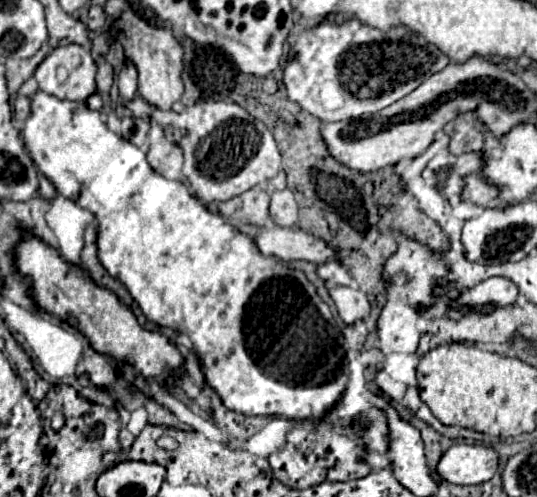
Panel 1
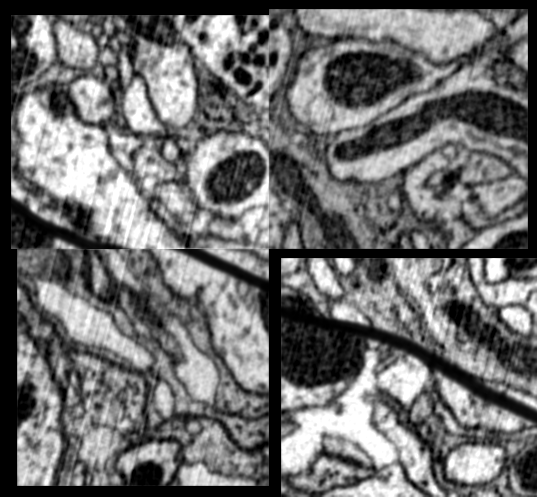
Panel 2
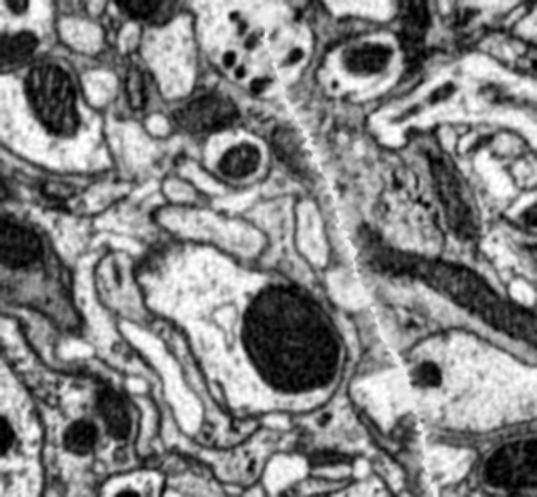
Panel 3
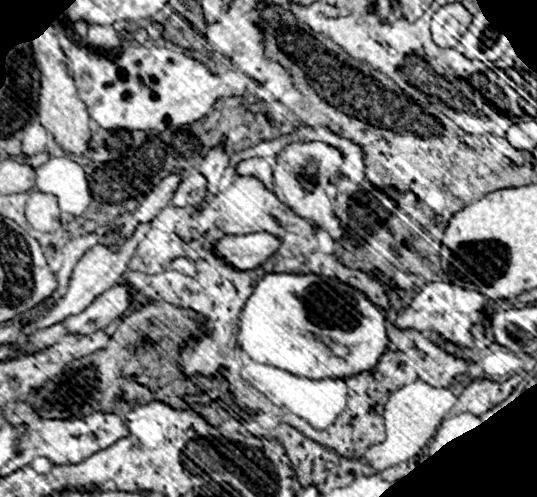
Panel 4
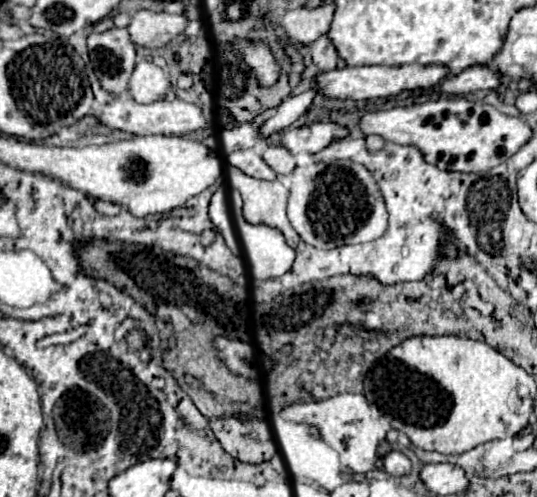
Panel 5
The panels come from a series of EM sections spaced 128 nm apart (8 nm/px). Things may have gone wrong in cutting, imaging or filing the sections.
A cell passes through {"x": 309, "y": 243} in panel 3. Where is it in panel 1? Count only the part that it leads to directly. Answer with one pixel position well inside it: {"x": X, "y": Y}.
{"x": 335, "y": 274}

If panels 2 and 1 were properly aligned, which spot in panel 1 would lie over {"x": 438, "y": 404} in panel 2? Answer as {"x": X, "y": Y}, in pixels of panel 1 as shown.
{"x": 419, "y": 410}

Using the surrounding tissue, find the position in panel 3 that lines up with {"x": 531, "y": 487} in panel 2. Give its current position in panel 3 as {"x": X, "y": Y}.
{"x": 511, "y": 483}

